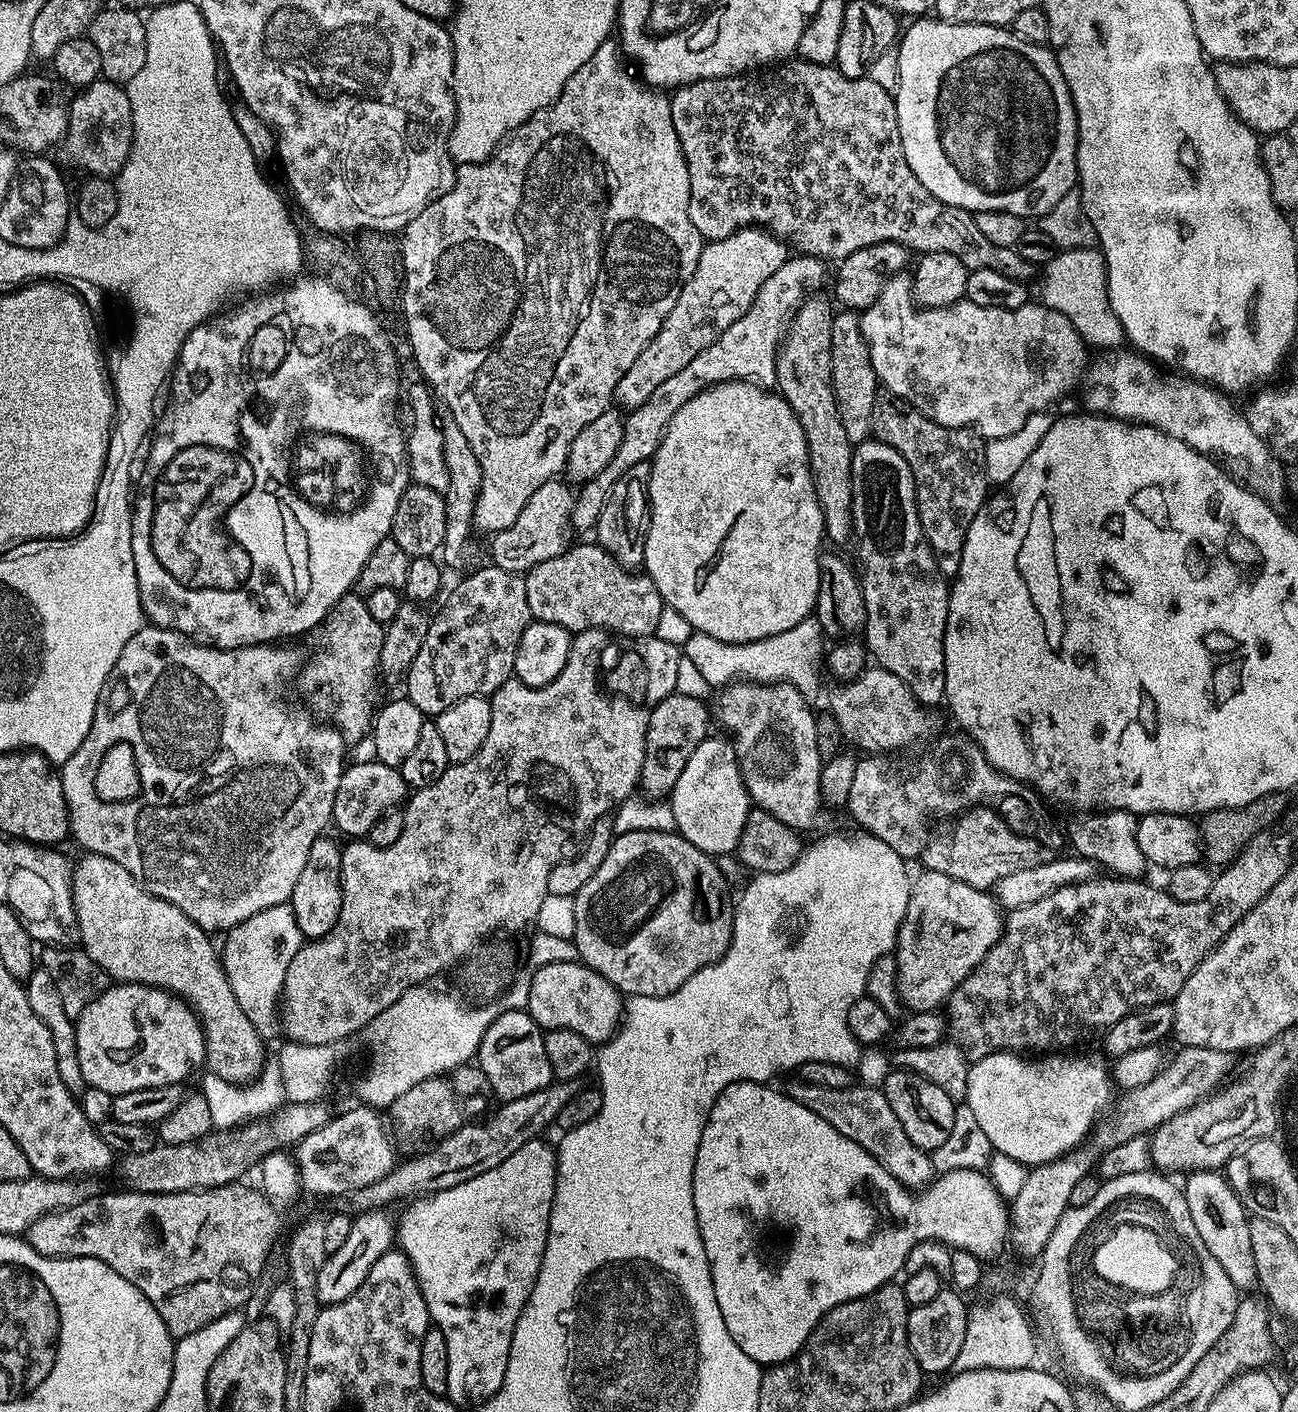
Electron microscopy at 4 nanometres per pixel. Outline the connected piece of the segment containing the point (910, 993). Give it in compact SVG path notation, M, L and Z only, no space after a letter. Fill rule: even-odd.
M927 870L912 880L910 902L896 935L896 990L901 1005L915 1012L939 1009L954 989L996 945L1002 912L987 891Z

